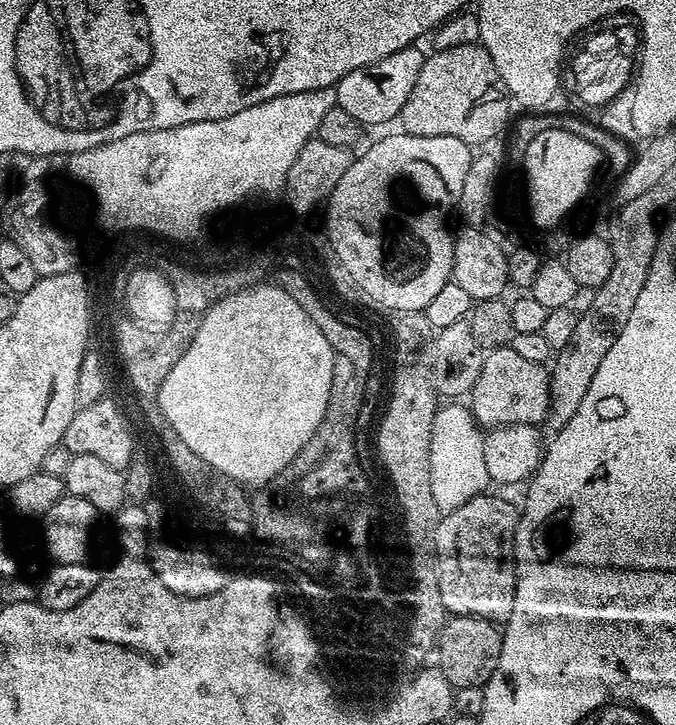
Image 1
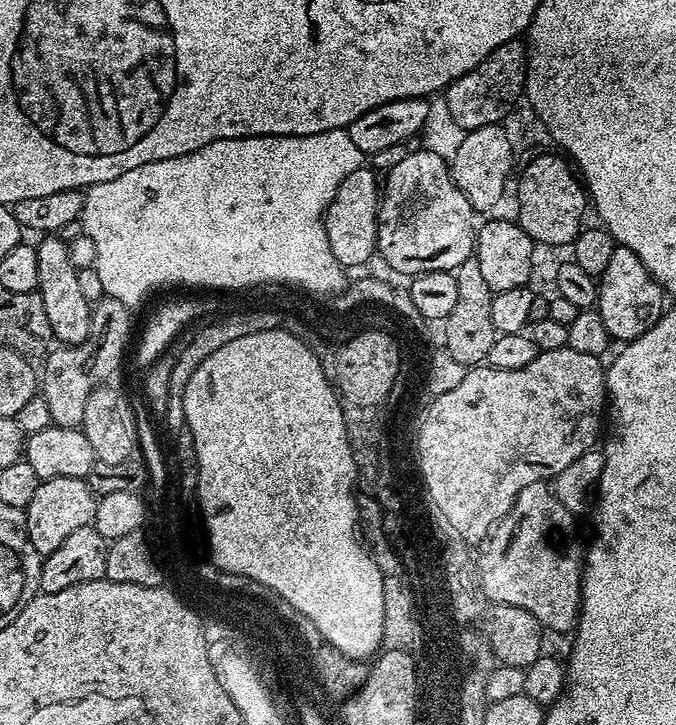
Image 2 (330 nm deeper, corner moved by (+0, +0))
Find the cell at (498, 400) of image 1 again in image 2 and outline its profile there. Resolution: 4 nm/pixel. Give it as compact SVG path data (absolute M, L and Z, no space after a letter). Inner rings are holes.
M567 347L549 352L537 352L534 362L522 366L522 370L498 370L487 366L472 366L465 371L464 379L458 386L454 386L454 390L444 392L437 399L432 412L428 413L428 422L420 424L422 434L418 437L420 442L416 447L419 449L418 456L424 465L424 475L428 477L428 486L432 496L435 497L436 505L440 505L440 510L464 536L480 536L485 529L495 528L502 517L514 506L516 495L526 490L526 486L539 480L551 481L558 474L562 474L562 470L566 470L570 462L582 458L582 454L593 451L597 447L596 435L600 432L600 419L603 416L605 419L606 416L606 368L603 363L601 365L600 363L602 363L601 357L594 354L578 354L578 350Z

